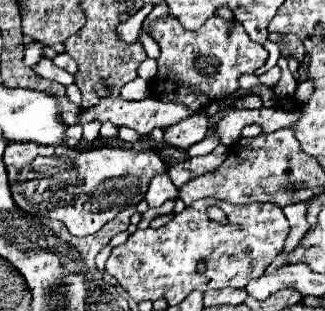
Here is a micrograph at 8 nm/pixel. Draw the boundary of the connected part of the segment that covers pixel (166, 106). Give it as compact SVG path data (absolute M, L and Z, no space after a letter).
M149 96L140 101L127 101L118 97L117 99L102 99L91 109L83 109L81 123L93 120L97 120L101 124L111 122L115 126L129 127L139 135L149 135L155 127L167 129L167 127L171 127L171 125L175 125L175 123L179 123L179 121L183 121L195 113L205 113L205 111L191 111L189 107L183 107L181 103L167 103L167 101L161 101L154 96Z

